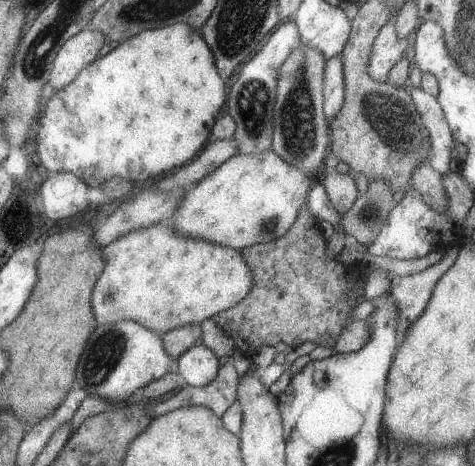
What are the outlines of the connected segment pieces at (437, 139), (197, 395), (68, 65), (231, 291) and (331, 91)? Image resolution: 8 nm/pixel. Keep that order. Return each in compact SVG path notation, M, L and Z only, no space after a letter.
M406 83L405 87L429 134L429 166L443 176L449 172L450 153L454 141L451 130L438 107L436 97L423 92L419 87L409 86L409 83Z
M229 357L227 362L219 366L215 378L207 386L185 385L156 402L150 402L147 410L151 416L156 417L178 408L196 406L208 408L221 418L225 410L235 402L238 382L232 358Z
M85 28L68 38L51 62L48 83L54 90L67 86L73 82L79 70L91 64L97 58L97 53L105 47L103 34L92 28Z
M157 223L119 236L115 242L104 246L102 253L105 266L95 282L91 296L94 320L99 318L99 324L132 320L147 330L153 330L157 336L179 326L200 324L215 313L235 306L235 303L247 296L252 284L251 270L243 262L238 249L223 248L219 244L179 236L171 228Z
M342 54L327 58L323 70L322 111L325 118L331 122L337 116L337 112L341 110L341 104L345 100Z

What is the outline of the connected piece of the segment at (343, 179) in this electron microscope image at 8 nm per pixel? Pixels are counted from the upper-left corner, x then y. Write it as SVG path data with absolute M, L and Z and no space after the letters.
M335 168L322 178L322 185L333 208L343 214L357 198L358 190L355 188L353 178L337 172Z

